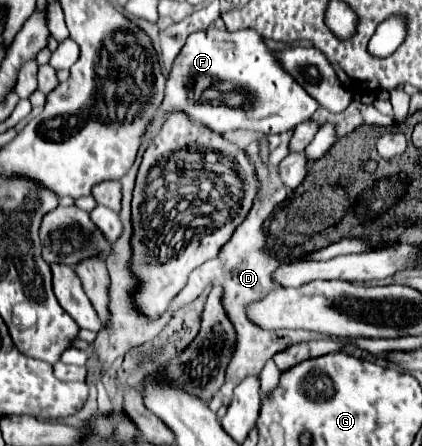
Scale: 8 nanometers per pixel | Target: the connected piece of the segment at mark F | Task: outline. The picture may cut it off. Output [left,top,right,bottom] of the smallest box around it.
[144,29,318,143]

